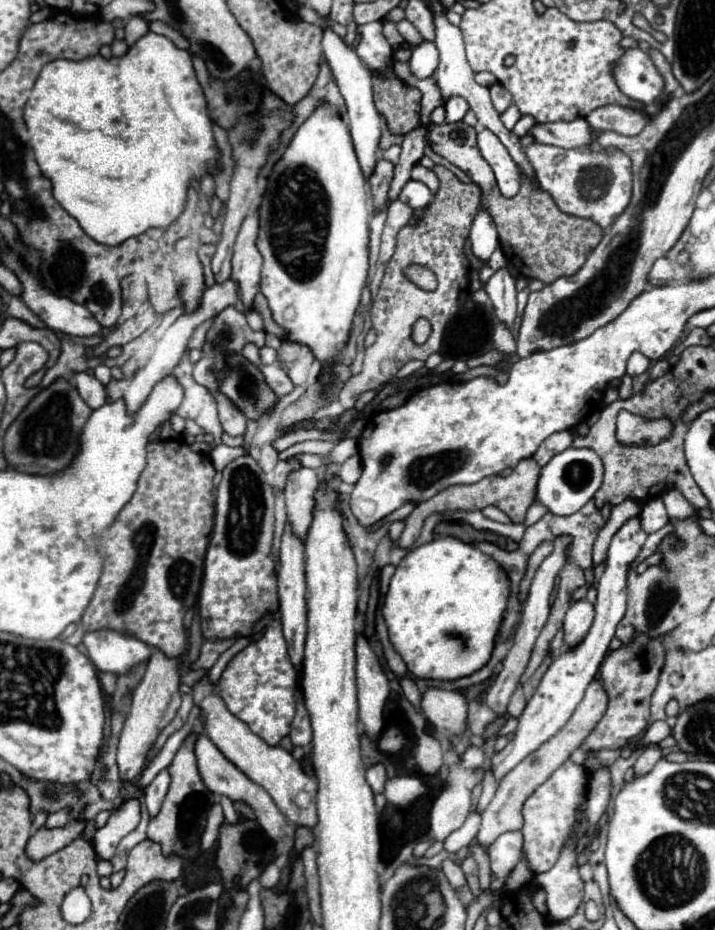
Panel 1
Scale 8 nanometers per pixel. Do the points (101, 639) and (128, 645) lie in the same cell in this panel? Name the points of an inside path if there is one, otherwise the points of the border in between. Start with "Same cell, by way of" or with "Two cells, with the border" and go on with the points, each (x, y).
Same cell, by way of (113, 649)

